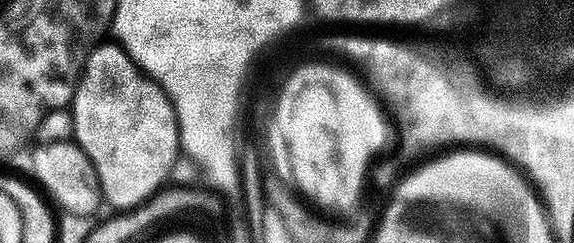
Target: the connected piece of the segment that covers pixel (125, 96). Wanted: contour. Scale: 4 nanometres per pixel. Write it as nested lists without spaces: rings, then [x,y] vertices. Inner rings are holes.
[[[101,42],[89,54],[69,111],[75,127],[74,143],[85,150],[97,170],[102,199],[106,203],[108,200],[115,210],[128,210],[150,199],[168,183],[171,167],[181,155],[179,124],[175,121],[176,111],[171,99],[163,89],[130,60],[118,43],[107,43]]]

